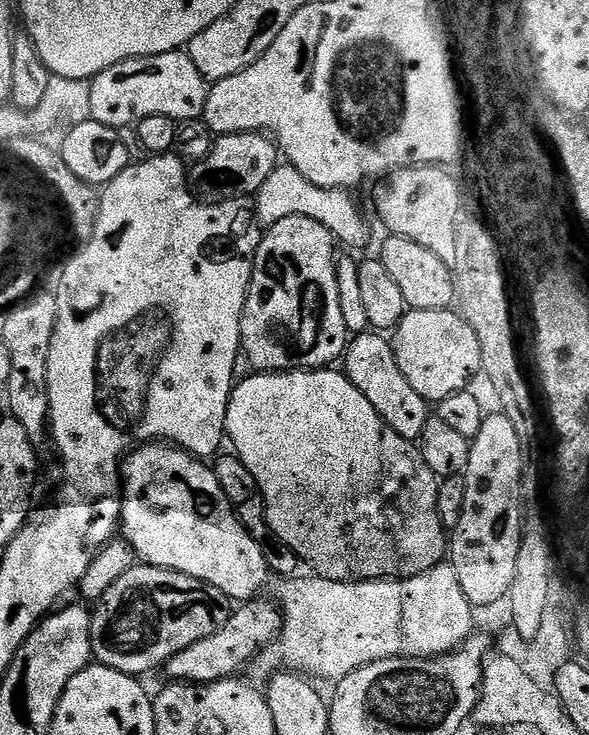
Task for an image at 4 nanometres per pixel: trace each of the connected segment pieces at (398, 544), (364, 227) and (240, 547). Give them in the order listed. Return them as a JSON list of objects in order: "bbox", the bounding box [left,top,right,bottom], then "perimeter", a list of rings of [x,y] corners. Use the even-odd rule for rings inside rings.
[{"bbox":[226,370,446,584],"perimeter":[[[297,370],[294,372],[266,372],[247,376],[233,387],[232,397],[228,403],[226,414],[226,436],[232,440],[231,451],[254,474],[256,491],[264,500],[264,509],[270,530],[305,565],[308,564],[313,573],[327,580],[352,584],[356,580],[383,580],[385,578],[407,578],[420,576],[423,572],[429,572],[434,565],[441,563],[446,556],[446,529],[444,523],[438,518],[436,507],[438,506],[438,490],[441,481],[426,466],[426,462],[420,457],[417,445],[411,440],[402,438],[386,426],[386,422],[362,398],[358,389],[348,381],[348,377],[340,370]]]},{"bbox":[254,162,372,248],"perimeter":[[[284,162],[274,169],[270,178],[266,178],[266,182],[262,182],[262,186],[256,191],[254,211],[257,220],[264,226],[282,222],[282,218],[314,218],[314,222],[322,222],[322,226],[332,232],[333,241],[341,245],[344,243],[348,248],[364,248],[372,240],[372,228],[352,196],[355,195],[343,188],[314,186],[314,182],[309,182],[302,178],[302,174],[298,174],[295,166]]]},{"bbox":[120,442,270,602],"perimeter":[[[163,442],[142,444],[128,453],[122,464],[122,499],[120,501],[120,532],[122,539],[136,552],[141,564],[165,568],[198,578],[214,590],[222,590],[229,602],[251,602],[261,595],[264,583],[270,579],[268,563],[258,542],[250,538],[242,526],[237,509],[222,494],[218,478],[203,459],[182,448]]]}]

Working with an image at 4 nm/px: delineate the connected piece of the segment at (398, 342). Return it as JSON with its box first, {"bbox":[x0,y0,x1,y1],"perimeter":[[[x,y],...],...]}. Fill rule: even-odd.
{"bbox":[390,310,481,402],"perimeter":[[[408,310],[394,329],[390,343],[398,370],[406,382],[429,402],[450,398],[450,394],[465,391],[472,375],[481,371],[478,334],[456,310]]]}

